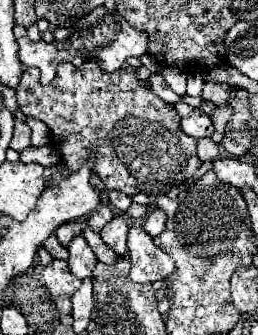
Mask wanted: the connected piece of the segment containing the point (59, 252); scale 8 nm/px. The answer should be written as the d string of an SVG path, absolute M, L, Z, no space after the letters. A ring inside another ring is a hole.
M55 235L47 237L47 241L43 243L43 247L45 247L55 259L67 259L67 257L69 257L69 251L59 243L59 239L57 239Z

